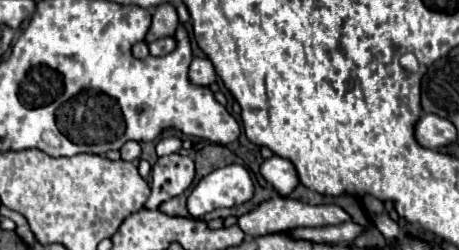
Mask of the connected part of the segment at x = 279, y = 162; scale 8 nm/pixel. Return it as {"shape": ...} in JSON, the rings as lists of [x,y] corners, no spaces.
{"shape":[[[278,155],[266,159],[260,167],[260,173],[280,195],[290,195],[298,185],[298,175],[294,165],[288,159]]]}

